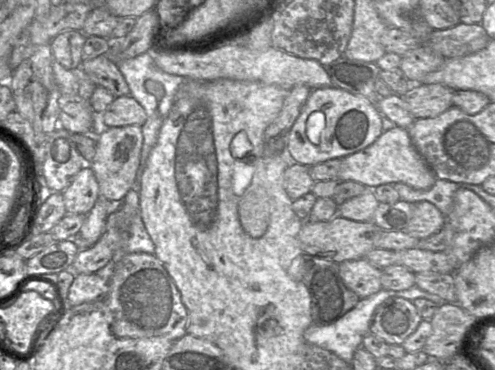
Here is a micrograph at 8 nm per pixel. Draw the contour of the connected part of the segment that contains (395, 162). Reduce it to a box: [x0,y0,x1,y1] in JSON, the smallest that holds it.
[337,126,437,190]

